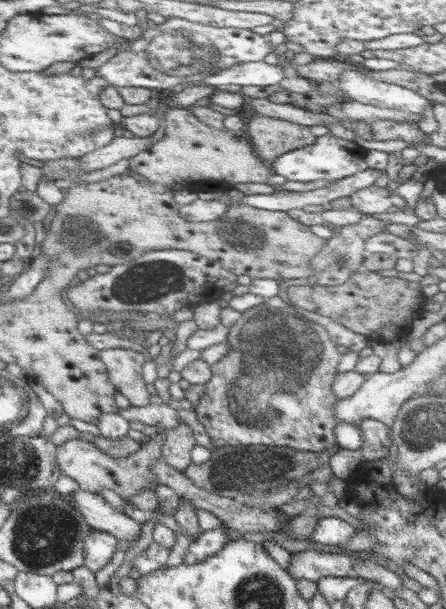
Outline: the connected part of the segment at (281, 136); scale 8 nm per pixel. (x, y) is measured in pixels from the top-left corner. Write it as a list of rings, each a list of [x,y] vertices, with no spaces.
[[[254,116],[248,122],[245,132],[255,156],[266,163],[290,150],[297,150],[315,142],[309,127],[264,116]]]

